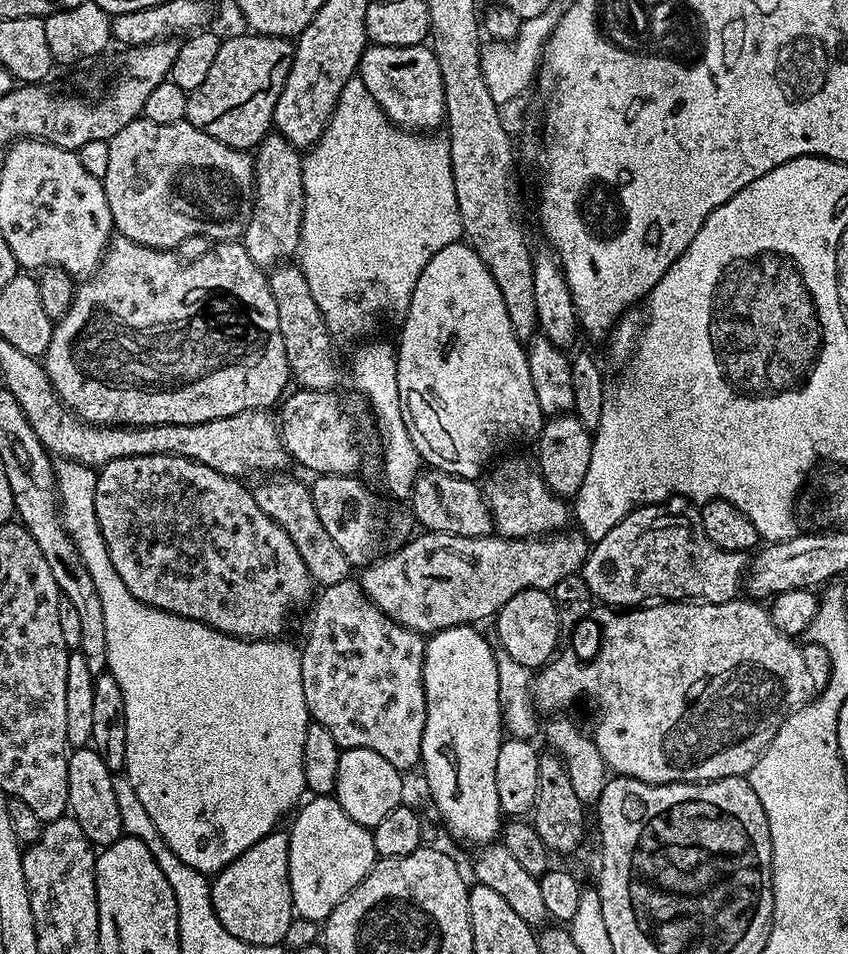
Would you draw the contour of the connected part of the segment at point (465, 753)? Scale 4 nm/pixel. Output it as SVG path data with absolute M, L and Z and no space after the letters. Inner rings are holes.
M469 626L442 628L427 641L425 649L426 726L420 759L428 792L444 819L444 824L460 840L477 846L493 843L502 832L502 813L498 802L496 767L502 743L500 687L497 657L492 648Z

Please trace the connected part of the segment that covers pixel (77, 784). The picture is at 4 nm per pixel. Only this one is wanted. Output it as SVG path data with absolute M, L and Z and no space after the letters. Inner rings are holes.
M85 746L75 749L68 756L68 804L73 820L82 826L84 836L93 846L107 846L113 844L125 835L125 813L118 810L118 798L114 794L117 781L114 773L106 766L106 762L96 753L95 747Z

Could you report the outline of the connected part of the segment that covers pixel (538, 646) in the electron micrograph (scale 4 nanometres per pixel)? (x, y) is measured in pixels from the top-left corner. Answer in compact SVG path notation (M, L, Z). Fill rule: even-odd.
M524 588L514 594L501 605L494 623L496 632L504 643L503 651L520 664L543 666L561 647L560 612L556 608L555 599L543 588Z

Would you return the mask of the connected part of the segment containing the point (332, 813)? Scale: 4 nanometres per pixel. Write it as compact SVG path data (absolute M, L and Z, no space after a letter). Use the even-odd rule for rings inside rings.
M316 796L306 804L299 809L288 835L291 911L304 920L324 922L366 878L378 857L371 831L354 822L332 796Z

